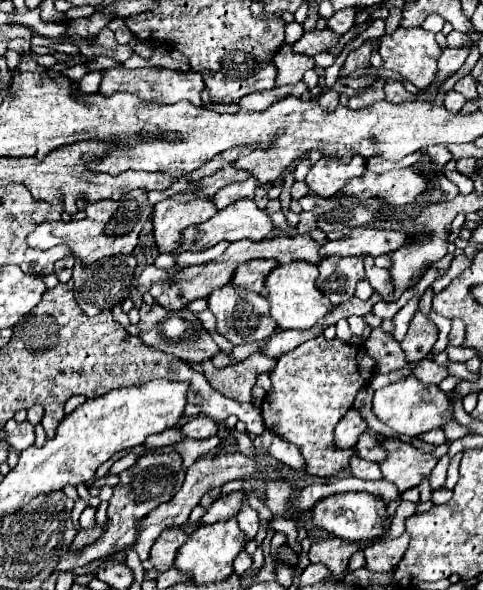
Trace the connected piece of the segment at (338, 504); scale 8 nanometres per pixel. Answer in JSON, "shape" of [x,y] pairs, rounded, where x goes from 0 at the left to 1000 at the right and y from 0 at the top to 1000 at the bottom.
{"shape":[[[710,834],[710,837],[685,837],[677,844],[665,844],[656,858],[644,861],[644,881],[656,895],[677,898],[681,905],[723,915],[723,919],[743,919],[743,915],[772,915],[793,902],[793,881],[801,875],[797,851],[781,841],[768,841],[760,834]]]}

